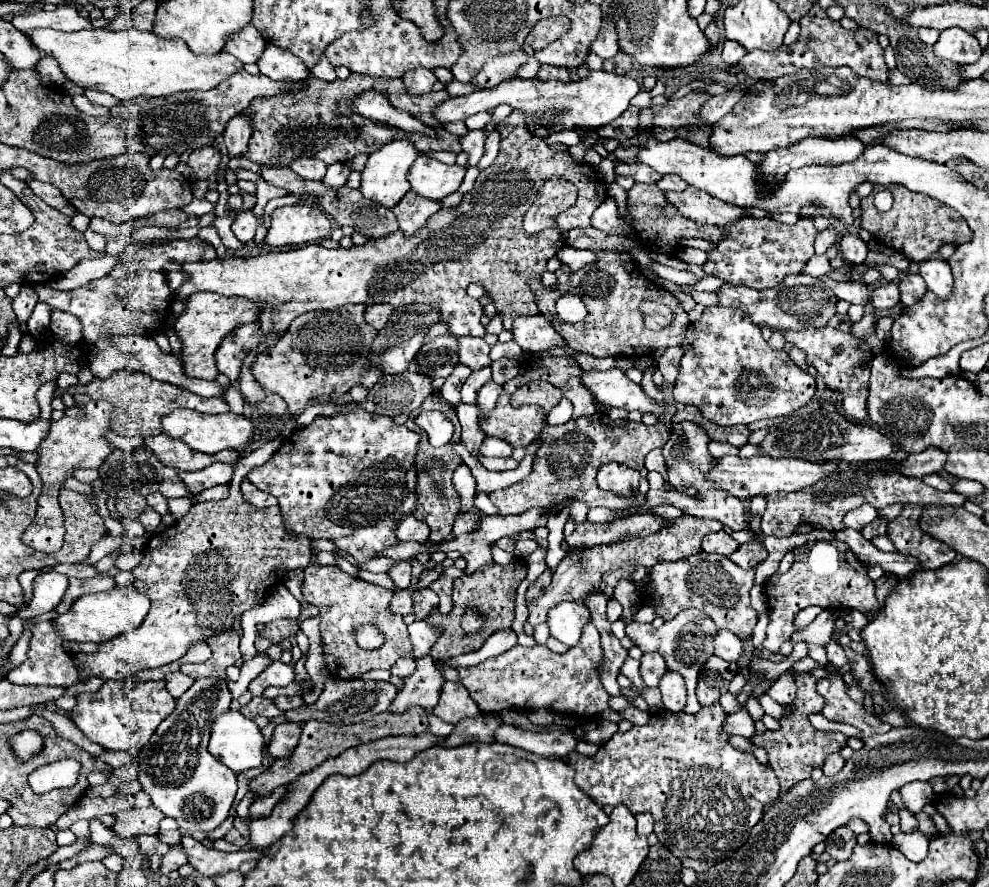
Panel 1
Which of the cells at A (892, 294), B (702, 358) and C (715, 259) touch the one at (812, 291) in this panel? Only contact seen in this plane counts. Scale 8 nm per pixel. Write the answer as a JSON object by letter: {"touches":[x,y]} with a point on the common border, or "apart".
{"A":"apart","B":{"touches":[742,312]},"C":{"touches":[763,289]}}

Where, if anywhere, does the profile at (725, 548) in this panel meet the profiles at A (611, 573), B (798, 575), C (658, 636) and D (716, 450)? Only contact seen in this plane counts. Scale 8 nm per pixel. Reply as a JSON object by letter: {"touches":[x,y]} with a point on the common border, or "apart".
{"A":{"touches":[705,535]},"B":"apart","C":"apart","D":"apart"}

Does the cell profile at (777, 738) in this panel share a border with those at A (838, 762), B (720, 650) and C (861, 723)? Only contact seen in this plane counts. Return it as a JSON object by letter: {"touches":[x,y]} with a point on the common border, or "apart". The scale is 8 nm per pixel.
{"A":{"touches":[827,756]},"B":"apart","C":{"touches":[819,695]}}

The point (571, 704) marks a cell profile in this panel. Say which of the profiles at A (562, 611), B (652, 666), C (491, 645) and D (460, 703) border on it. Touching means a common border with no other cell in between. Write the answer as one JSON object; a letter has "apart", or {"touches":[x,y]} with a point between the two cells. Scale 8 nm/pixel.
{"A":{"touches":[581,634]},"B":"apart","C":{"touches":[486,659]},"D":{"touches":[470,695]}}

